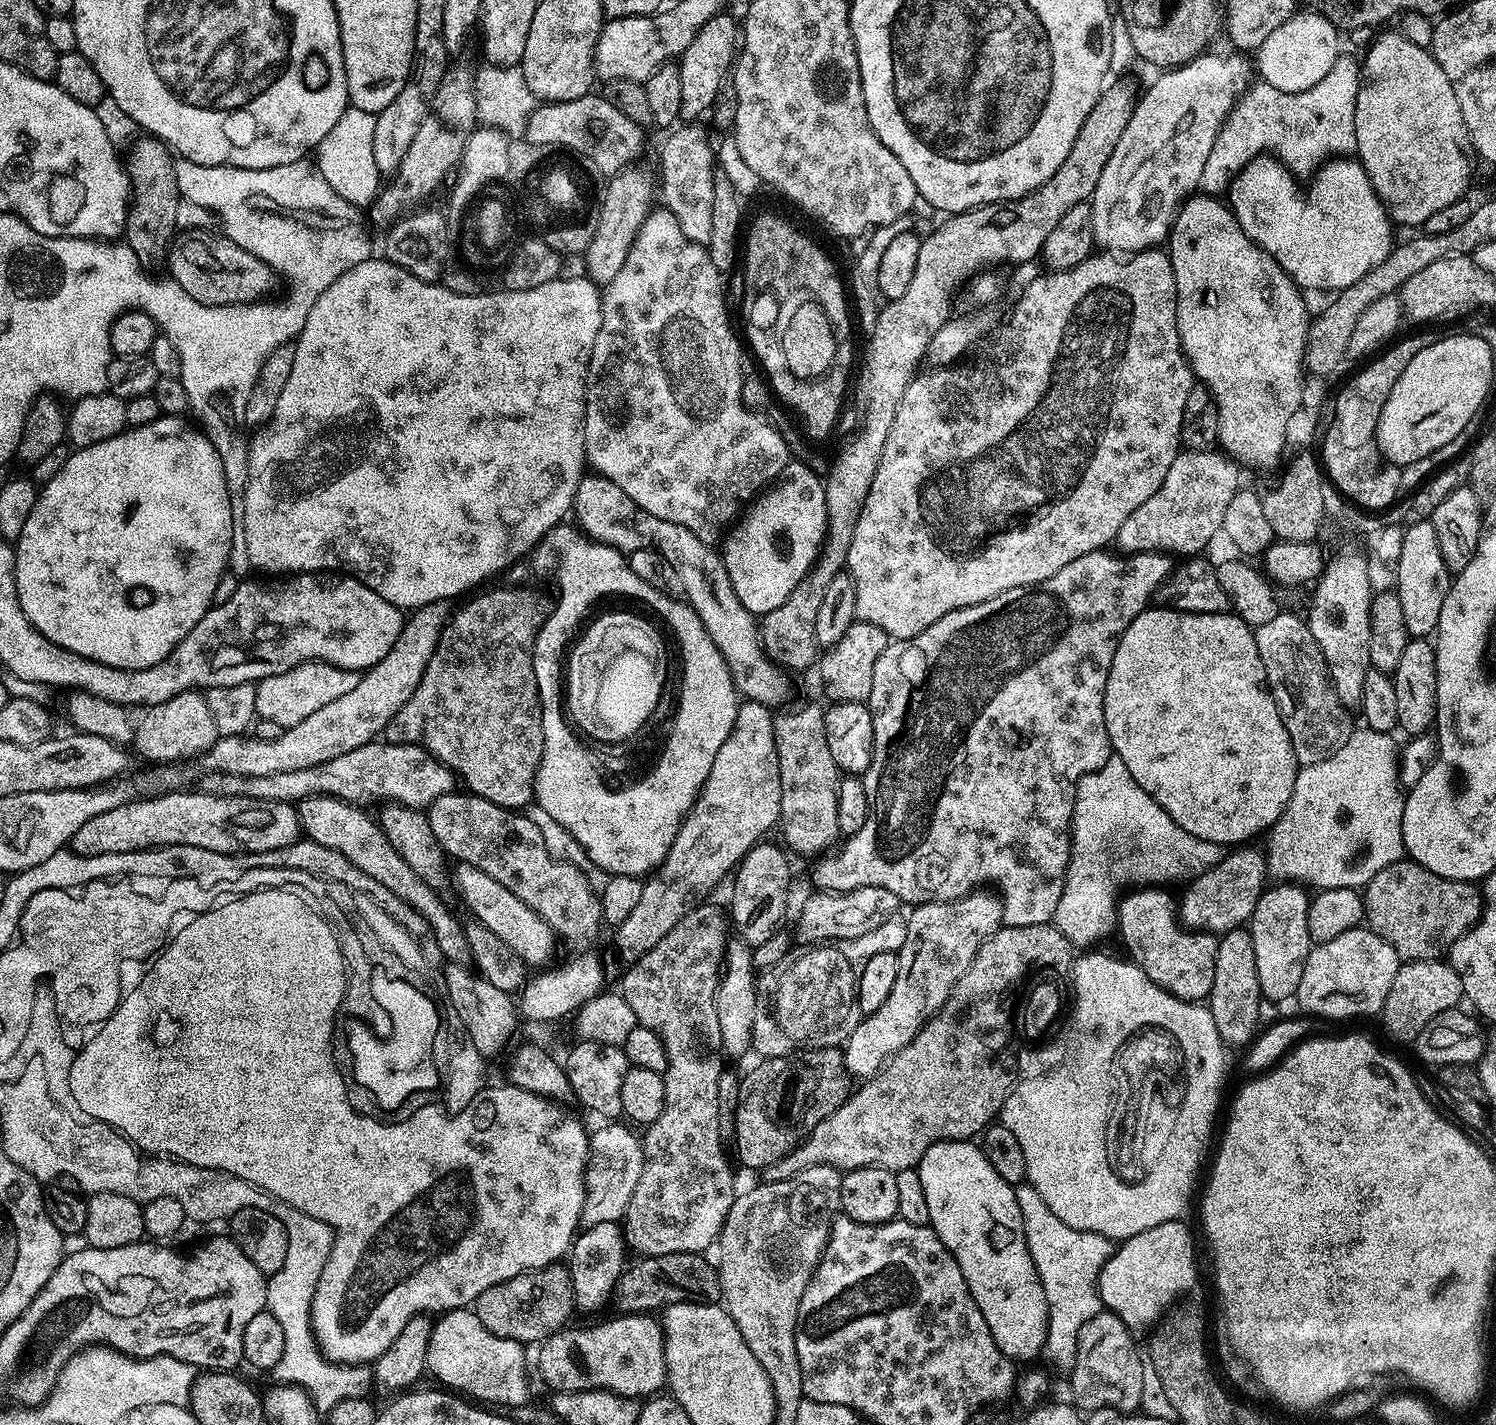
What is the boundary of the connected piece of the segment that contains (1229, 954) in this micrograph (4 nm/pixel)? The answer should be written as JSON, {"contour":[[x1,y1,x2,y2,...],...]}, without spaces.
{"contour":[[1247,927,1232,928,1217,939,1214,986,1210,990,1206,1003,1214,1014,1214,1026,1218,1026,1218,1034,1224,1040,1225,1045,1242,1044,1242,1046,1248,1046,1252,1044,1258,1032,1256,1023,1260,1020,1262,997,1258,986,1258,965,1254,963,1254,938]]}

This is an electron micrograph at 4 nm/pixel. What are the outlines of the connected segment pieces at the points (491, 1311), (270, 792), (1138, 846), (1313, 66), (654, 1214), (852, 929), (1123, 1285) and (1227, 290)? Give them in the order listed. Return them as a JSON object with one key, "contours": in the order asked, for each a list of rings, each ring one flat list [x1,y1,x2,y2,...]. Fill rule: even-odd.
{"contours":[[[557,1262,549,1268,538,1268,534,1272,523,1272,501,1284,482,1290,475,1302,476,1317,498,1338,519,1340,525,1346,543,1342,569,1323,574,1313,572,1277,563,1263]],[[373,740,334,760,304,770,266,776,241,776,225,779,223,782,223,791,234,796,253,796,294,804,306,797,326,795,355,804,366,804,368,800,388,801,422,810,438,797,453,791,454,774,420,745]],[[1113,754,1106,766,1087,772,1076,783,1076,801,1072,815,1072,853,1068,859,1062,898,1058,898,1054,926,1080,950,1087,949,1092,946,1087,944,1092,944,1111,932,1113,935,1118,924,1118,900,1112,894,1112,876,1108,873,1108,856,1104,853,1108,848,1108,840,1114,839,1115,836,1121,836,1124,840,1132,836,1132,864,1144,882,1164,882,1160,880,1172,880,1175,876,1191,877,1215,866,1222,855,1221,845,1206,842,1175,824,1170,814,1166,814,1166,810,1162,810,1162,806,1158,806,1158,802,1154,802,1154,798,1150,798,1150,794,1146,794,1146,790,1142,790,1138,782,1134,782,1134,774,1126,770,1126,762,1122,762,1122,758]],[[1314,10,1298,12,1266,38,1256,50,1256,70,1263,83,1283,93,1301,93,1317,85,1333,68,1341,53,1339,29]],[[712,902,701,904,700,907,695,908,690,914,686,914,686,918,682,918,682,922,678,922,678,926,674,926,674,930,670,930,670,934,666,934,666,938,662,938,662,942,658,942,658,946,654,946,654,950,650,950,643,958,631,965,627,969,628,973,624,976,622,994,626,998,626,1002,630,1002,630,1010,634,1010,637,1024,654,1030,654,1034,658,1034,658,1038,662,1038,662,1046,666,1046,666,1054,668,1055,668,1068,662,1073,664,1078,664,1109,657,1120,647,1125,645,1132,648,1133,643,1133,644,1169,642,1170,642,1178,638,1178,638,1186,634,1186,634,1198,630,1198,630,1206,626,1210,622,1221,627,1247,631,1251,633,1248,637,1252,635,1255,640,1258,646,1256,665,1256,666,1254,686,1254,687,1252,707,1253,709,1251,707,1248,711,1244,713,1247,719,1241,720,1231,726,1222,726,1214,730,1214,730,1206,738,1195,736,1180,732,1177,731,1166,728,1165,728,1156,724,1153,723,1146,720,1145,722,1125,720,1123,720,1103,718,1102,718,1078,720,1073,725,1071,726,1064,720,1061,722,1045,720,1042,720,1031,718,1030,718,1010,714,1010,714,998,716,997,716,987,720,981,724,946,728,936,724,920,726,924,725,913,723,916,712,905]],[[866,886,853,892,813,891,813,896,800,908,800,917,796,920,794,932,797,937,805,940,805,945,816,946,821,942,849,940,858,938,874,926,882,926,886,918,897,915,902,901,890,890,882,890,878,886]],[[1183,1219,1171,1220,1134,1234,1102,1266,1098,1285,1101,1305,1122,1318,1133,1334,1147,1333,1177,1303,1175,1300,1196,1284,1196,1244,1184,1223]],[[1192,194,1180,204,1176,220,1172,223,1172,231,1168,233,1166,251,1170,262,1174,266,1174,282,1176,283,1176,321,1178,322,1178,334,1180,345,1184,351,1184,357,1192,368,1193,377,1199,383,1207,384,1212,392,1212,398,1216,401,1218,410,1218,422,1220,423,1219,447,1227,455,1237,462,1248,464,1268,464,1280,456,1280,451,1286,448,1286,422,1290,421,1300,408,1303,398,1303,390,1306,383,1306,369,1304,366,1304,347,1308,341,1308,325,1310,315,1304,305,1301,289,1297,288,1278,264,1260,248,1256,247,1242,230,1240,223,1236,221,1236,215,1228,207,1223,199,1212,194]]]}

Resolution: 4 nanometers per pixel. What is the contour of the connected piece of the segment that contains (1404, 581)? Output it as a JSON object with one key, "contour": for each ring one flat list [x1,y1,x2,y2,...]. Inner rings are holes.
{"contour":[[1431,519,1416,520,1404,528,1402,538,1402,555,1398,557,1398,566,1394,577,1394,591,1398,594,1398,602,1402,602,1402,615,1406,618,1406,630,1409,637,1428,638,1433,635,1438,626,1438,618,1442,614,1442,602,1446,602,1446,594,1450,590,1453,577,1448,571,1438,544,1438,534,1434,534]]}

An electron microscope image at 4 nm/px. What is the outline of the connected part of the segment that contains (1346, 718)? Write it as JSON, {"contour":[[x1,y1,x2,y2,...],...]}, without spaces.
{"contour":[[1282,610,1271,622,1266,622,1266,626,1258,626,1254,631,1258,642,1258,654,1262,654,1262,666,1266,670,1268,689,1272,691,1278,710,1282,714,1286,734,1290,734,1297,765,1313,764,1322,762,1322,758,1330,758,1330,754,1334,754,1334,750,1339,750,1346,743,1346,738,1350,738,1354,727,1353,713,1338,698,1332,680,1328,677,1326,662,1310,634,1307,623,1301,617,1299,620,1294,613]]}

